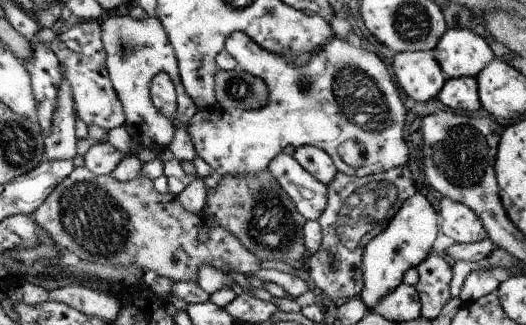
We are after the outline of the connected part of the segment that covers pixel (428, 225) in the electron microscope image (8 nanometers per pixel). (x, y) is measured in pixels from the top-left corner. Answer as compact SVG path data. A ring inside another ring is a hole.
M417 192L403 202L388 225L367 243L362 258L364 287L359 294L367 308L374 307L382 297L395 290L402 283L405 272L416 268L429 256L433 242L439 234L437 216L425 195Z

